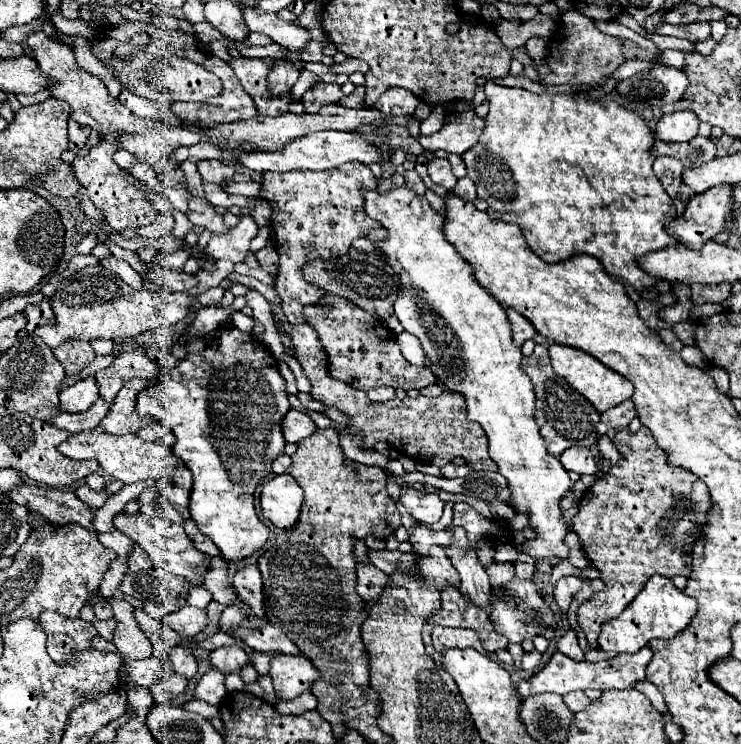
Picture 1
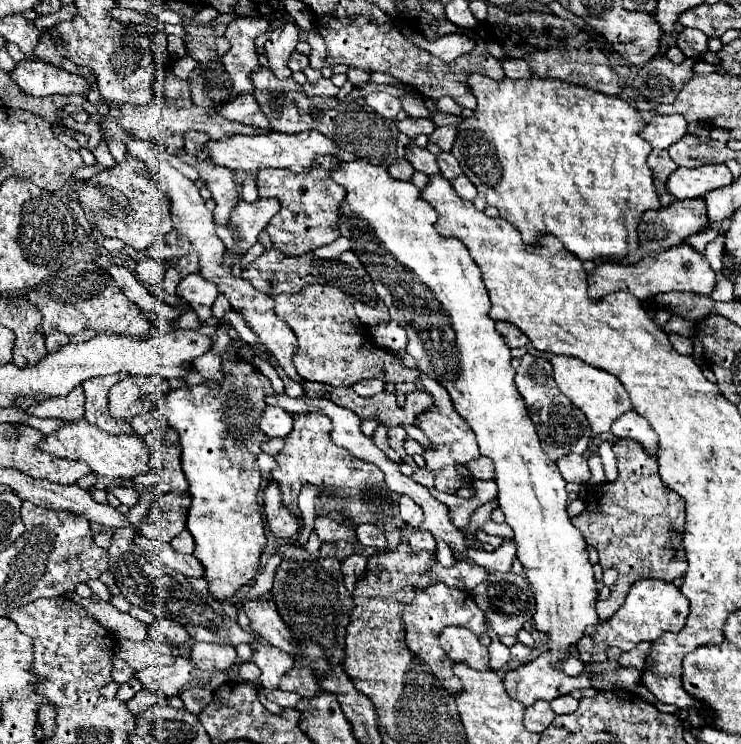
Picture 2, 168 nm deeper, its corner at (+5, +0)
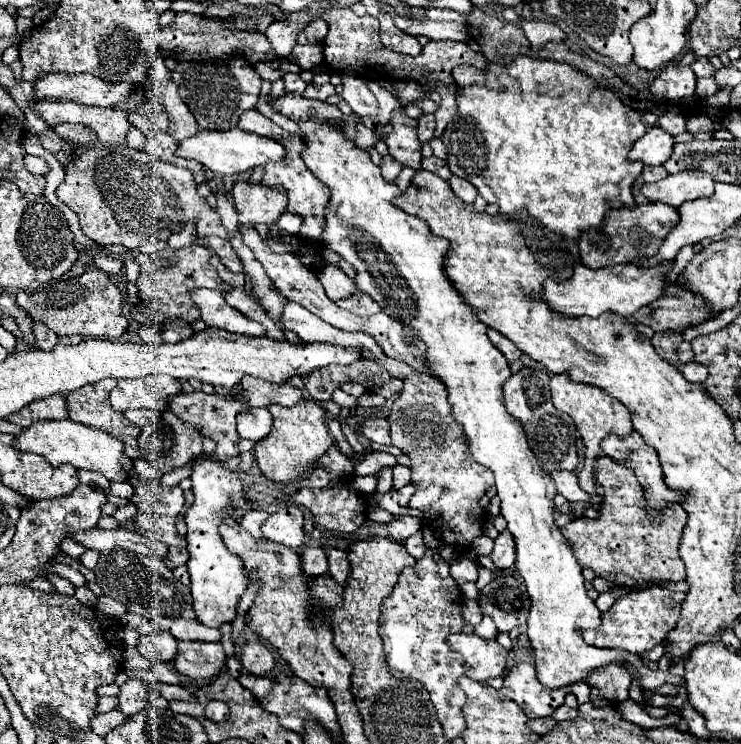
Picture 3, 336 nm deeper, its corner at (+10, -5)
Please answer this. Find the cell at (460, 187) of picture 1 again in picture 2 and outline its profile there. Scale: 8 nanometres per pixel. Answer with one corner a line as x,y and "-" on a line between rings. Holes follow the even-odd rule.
457,176
453,182
453,188
455,188
455,192
463,198
463,200
473,200
475,198
475,194
477,194
477,190
475,190
475,186
471,184
471,180
467,178
467,176

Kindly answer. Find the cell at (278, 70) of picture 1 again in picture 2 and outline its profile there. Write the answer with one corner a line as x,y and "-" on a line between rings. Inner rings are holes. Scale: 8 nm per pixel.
285,24
281,28
275,28
265,42
265,56
269,60
269,68
277,78
289,78
293,72
289,70
287,62
291,54
295,52
295,46
299,42
299,30
295,24

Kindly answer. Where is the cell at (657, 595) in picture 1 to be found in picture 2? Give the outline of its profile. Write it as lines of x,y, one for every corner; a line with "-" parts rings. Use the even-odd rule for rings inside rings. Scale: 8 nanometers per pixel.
645,578
631,586
623,606
605,622
605,626
599,626
595,630
593,642
603,642
607,646
631,650
643,640
645,642
657,640
663,632
679,632
685,626
687,616
689,616
689,602
675,584
655,578

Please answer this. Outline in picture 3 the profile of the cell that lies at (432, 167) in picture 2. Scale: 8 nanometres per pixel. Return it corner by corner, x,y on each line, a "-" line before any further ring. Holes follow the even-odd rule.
394,109
392,111
392,131
388,133
386,145
388,145
388,153
400,161
402,165
412,167
414,171
420,169
420,141
418,141
418,121
410,119
404,115
404,109

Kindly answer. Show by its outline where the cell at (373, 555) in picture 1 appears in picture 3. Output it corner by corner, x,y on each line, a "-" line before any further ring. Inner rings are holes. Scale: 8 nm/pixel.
306,547
306,549
300,553
300,559
302,559
304,573
306,573
308,577
328,573
328,561
326,561
326,555
324,555
324,551
322,551
320,547

